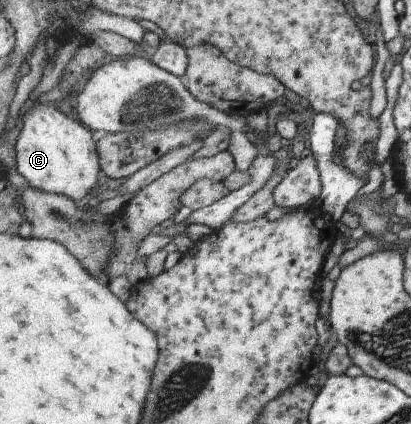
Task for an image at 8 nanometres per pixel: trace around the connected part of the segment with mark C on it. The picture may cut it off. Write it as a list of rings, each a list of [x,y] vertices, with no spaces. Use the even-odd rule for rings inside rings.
[[[29,104],[25,105],[19,116],[23,119],[23,124],[16,138],[16,168],[22,175],[27,184],[32,188],[44,190],[44,192],[52,192],[52,194],[61,194],[68,196],[75,201],[81,201],[88,198],[99,185],[105,180],[103,177],[103,169],[101,168],[101,159],[99,152],[96,150],[96,142],[94,142],[94,134],[84,128],[79,122],[74,122],[66,109],[56,108],[54,104]]]

